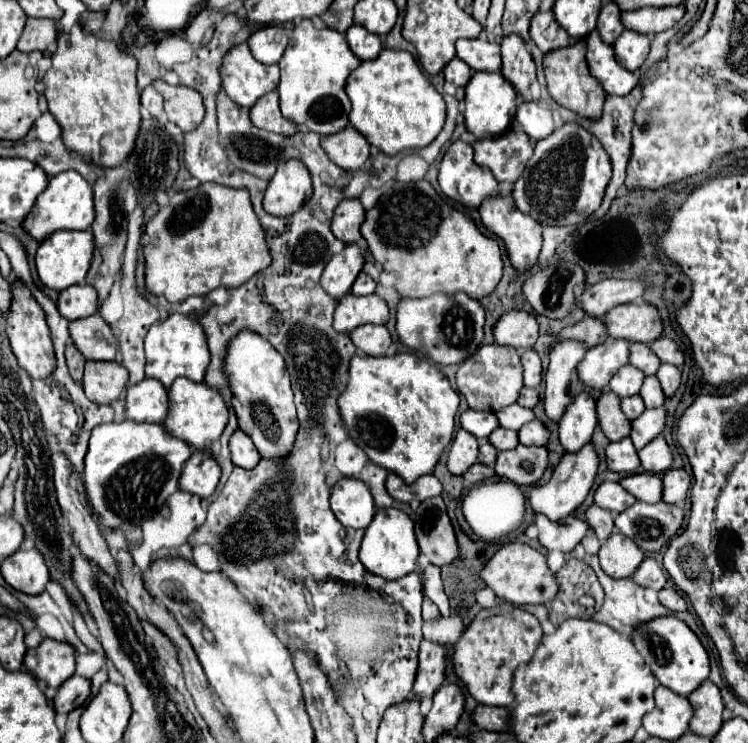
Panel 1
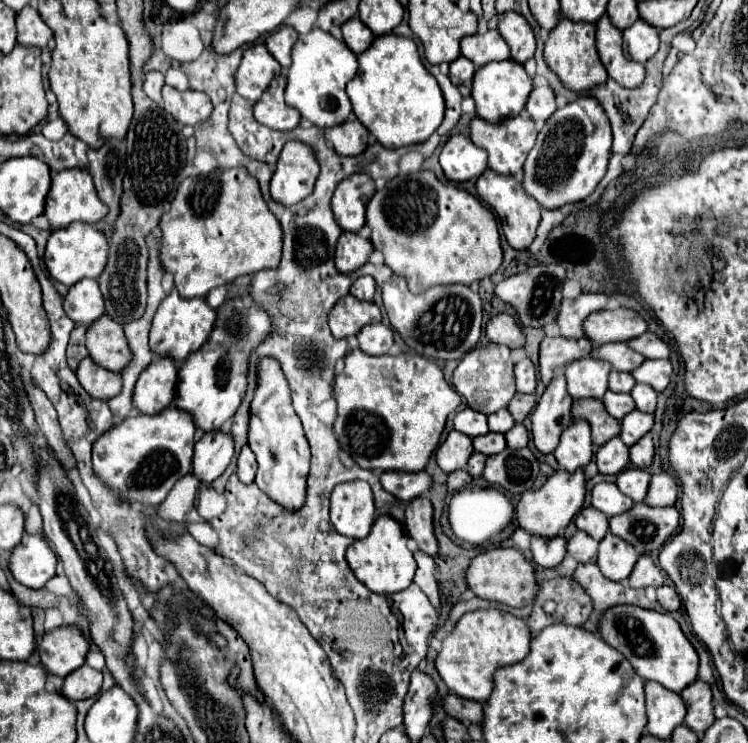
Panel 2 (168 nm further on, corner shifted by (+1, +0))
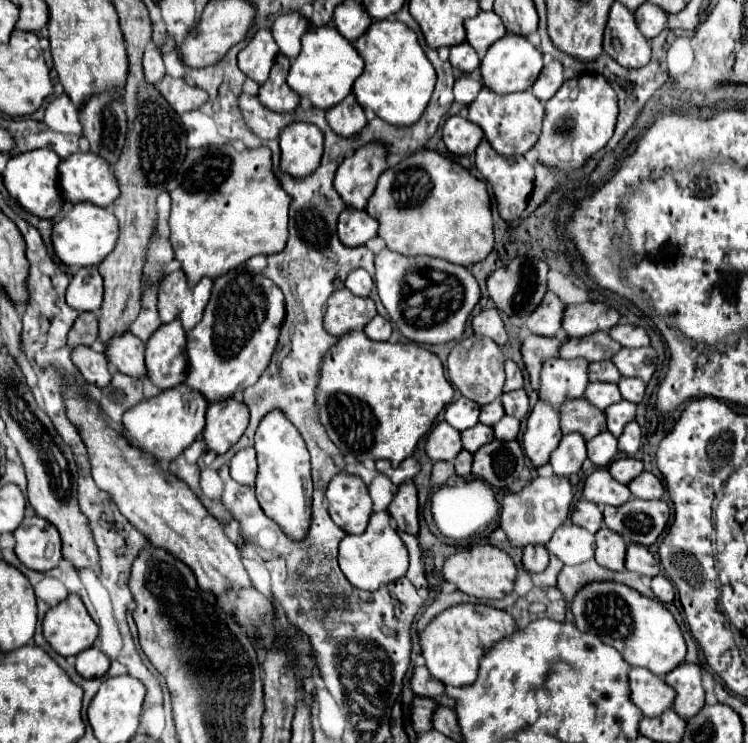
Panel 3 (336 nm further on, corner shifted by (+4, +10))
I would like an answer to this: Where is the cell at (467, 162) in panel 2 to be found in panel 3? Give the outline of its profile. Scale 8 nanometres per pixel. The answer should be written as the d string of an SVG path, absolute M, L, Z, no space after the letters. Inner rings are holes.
M450 116L442 128L442 140L448 152L456 156L470 156L474 154L476 146L482 142L484 132L476 124L468 122L462 116Z

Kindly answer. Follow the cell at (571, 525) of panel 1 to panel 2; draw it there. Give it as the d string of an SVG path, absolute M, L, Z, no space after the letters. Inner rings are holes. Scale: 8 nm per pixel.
M559 536L559 538L533 538L531 540L531 554L533 554L533 560L543 566L543 568L555 568L557 564L561 564L563 556L567 554L567 548L565 548L565 538Z

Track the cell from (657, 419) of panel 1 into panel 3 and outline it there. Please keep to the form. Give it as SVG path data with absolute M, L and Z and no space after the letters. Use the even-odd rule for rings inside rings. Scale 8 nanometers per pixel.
M620 400L606 410L606 418L608 418L608 430L614 436L620 436L624 426L636 418L636 404L628 404L626 400Z

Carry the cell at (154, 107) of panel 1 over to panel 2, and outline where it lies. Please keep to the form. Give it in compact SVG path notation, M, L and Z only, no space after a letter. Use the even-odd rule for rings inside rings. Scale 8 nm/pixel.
M151 70L151 72L145 74L143 90L145 90L145 94L147 94L153 102L161 104L161 88L163 88L163 84L165 84L165 76L163 76L161 72L157 72L157 70Z

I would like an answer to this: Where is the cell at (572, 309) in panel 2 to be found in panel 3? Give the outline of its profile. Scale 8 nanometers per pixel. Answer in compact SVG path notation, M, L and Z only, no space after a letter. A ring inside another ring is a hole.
M548 292L544 296L542 304L528 318L528 322L526 322L528 330L538 336L558 336L560 328L562 328L564 308L566 308L566 304L554 292Z

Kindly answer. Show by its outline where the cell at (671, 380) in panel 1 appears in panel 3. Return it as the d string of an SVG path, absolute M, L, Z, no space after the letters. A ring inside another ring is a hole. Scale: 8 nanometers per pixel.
M622 348L620 352L616 352L616 356L612 358L612 362L616 364L616 368L620 370L622 376L638 376L644 382L650 382L652 374L656 372L656 362L658 362L658 354L654 348Z

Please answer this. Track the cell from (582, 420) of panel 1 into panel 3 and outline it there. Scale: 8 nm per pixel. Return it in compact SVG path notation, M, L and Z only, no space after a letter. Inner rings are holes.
M566 434L562 436L558 448L550 456L550 464L554 468L554 474L558 476L572 476L576 474L586 460L586 440L578 434Z

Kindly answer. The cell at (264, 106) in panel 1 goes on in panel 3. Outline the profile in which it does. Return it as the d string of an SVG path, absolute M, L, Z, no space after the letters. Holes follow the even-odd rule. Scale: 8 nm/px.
M278 56L270 78L260 86L260 102L272 112L294 112L300 104L300 96L286 84L286 76L290 70L290 60L286 56Z

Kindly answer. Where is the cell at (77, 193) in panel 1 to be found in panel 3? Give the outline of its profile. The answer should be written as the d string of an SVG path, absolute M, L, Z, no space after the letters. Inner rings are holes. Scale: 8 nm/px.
M76 152L64 158L58 166L62 196L70 204L92 202L96 206L110 206L120 190L110 166L92 152Z

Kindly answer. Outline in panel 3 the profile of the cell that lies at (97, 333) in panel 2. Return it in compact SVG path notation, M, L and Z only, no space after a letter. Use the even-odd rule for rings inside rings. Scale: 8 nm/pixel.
M124 332L122 336L112 336L112 340L104 346L106 358L124 374L144 378L144 344L132 336L132 332Z

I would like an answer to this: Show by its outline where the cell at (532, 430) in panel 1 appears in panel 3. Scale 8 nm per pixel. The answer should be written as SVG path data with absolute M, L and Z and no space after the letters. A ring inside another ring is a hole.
M504 416L500 422L494 424L494 436L498 440L512 440L512 438L516 438L518 430L520 430L520 420L510 418L510 416Z

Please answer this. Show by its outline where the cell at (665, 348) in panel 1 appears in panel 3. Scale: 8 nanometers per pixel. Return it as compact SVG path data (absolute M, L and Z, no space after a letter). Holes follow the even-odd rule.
M628 322L616 324L610 330L610 336L616 342L620 342L622 346L626 346L626 348L640 348L640 346L648 346L650 344L648 332L642 326L634 326L634 324L628 324Z

